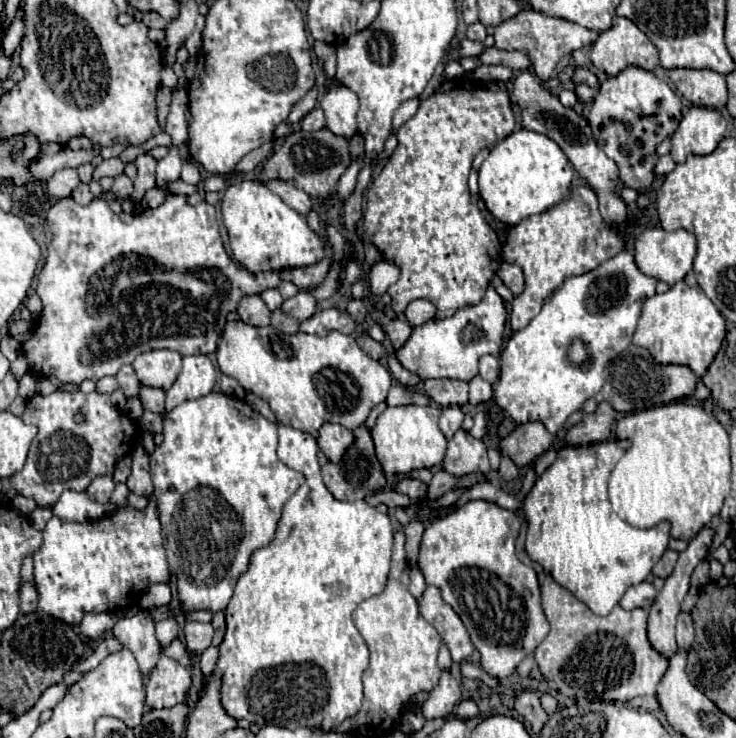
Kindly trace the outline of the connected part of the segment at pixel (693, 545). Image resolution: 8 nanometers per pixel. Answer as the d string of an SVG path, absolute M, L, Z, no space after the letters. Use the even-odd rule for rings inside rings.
M703 527L703 531L699 531L699 535L689 543L689 547L687 547L683 553L679 553L679 561L677 561L675 571L671 573L671 577L665 579L665 587L663 587L661 593L657 595L655 603L651 605L647 635L649 635L651 645L653 645L659 653L663 653L665 657L671 657L671 651L677 649L677 643L675 643L675 621L677 621L677 613L681 611L683 597L687 595L691 573L693 573L693 569L697 567L697 563L701 561L701 553L707 553L707 549L709 549L709 545L711 545L711 539L713 539L713 531L711 531L709 527Z

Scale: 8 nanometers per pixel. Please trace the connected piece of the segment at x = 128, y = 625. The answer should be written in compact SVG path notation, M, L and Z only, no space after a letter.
M145 611L137 613L135 617L117 621L113 625L111 633L121 641L123 647L133 651L133 655L139 663L139 671L143 675L149 675L155 669L161 647L155 639L155 623L151 621L151 617Z

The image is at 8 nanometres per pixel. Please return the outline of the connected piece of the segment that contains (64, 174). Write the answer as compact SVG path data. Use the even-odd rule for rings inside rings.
M67 167L67 169L57 171L57 173L47 181L47 191L49 191L49 195L63 199L63 197L69 197L71 191L73 191L77 185L79 185L77 171L73 171L73 169Z

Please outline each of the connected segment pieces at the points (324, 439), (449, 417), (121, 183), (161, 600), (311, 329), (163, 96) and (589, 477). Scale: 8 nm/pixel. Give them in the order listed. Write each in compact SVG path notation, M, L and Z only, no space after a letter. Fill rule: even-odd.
M323 423L323 427L319 429L317 443L319 443L319 449L325 453L325 457L329 461L339 463L343 453L355 443L355 435L353 435L353 431L349 431L343 425Z
M457 405L443 409L441 419L439 419L439 429L443 431L447 439L451 439L451 435L455 435L455 431L461 429L461 423L463 423L463 411Z
M117 175L111 193L113 193L117 199L129 199L129 197L131 197L131 191L133 191L133 181L131 181L127 175Z
M153 583L147 587L147 591L141 597L141 605L145 609L159 607L159 605L169 605L171 603L171 589L167 583Z
M327 309L327 311L316 312L309 321L301 323L299 329L307 334L321 337L324 337L329 331L339 331L339 333L351 335L355 331L355 321L349 317L347 311Z
M161 87L157 93L157 117L159 117L159 125L165 127L165 117L169 113L169 103L171 103L171 91L169 87Z
M603 441L583 447L563 447L557 453L555 463L535 481L535 487L525 499L525 517L529 523L525 551L527 555L543 565L543 569L573 597L585 603L595 615L609 615L611 609L621 601L623 593L651 573L653 565L659 561L669 543L669 523L661 521L651 529L637 529L621 521L613 511L607 499L607 479L615 463L625 453L623 445L629 441Z

